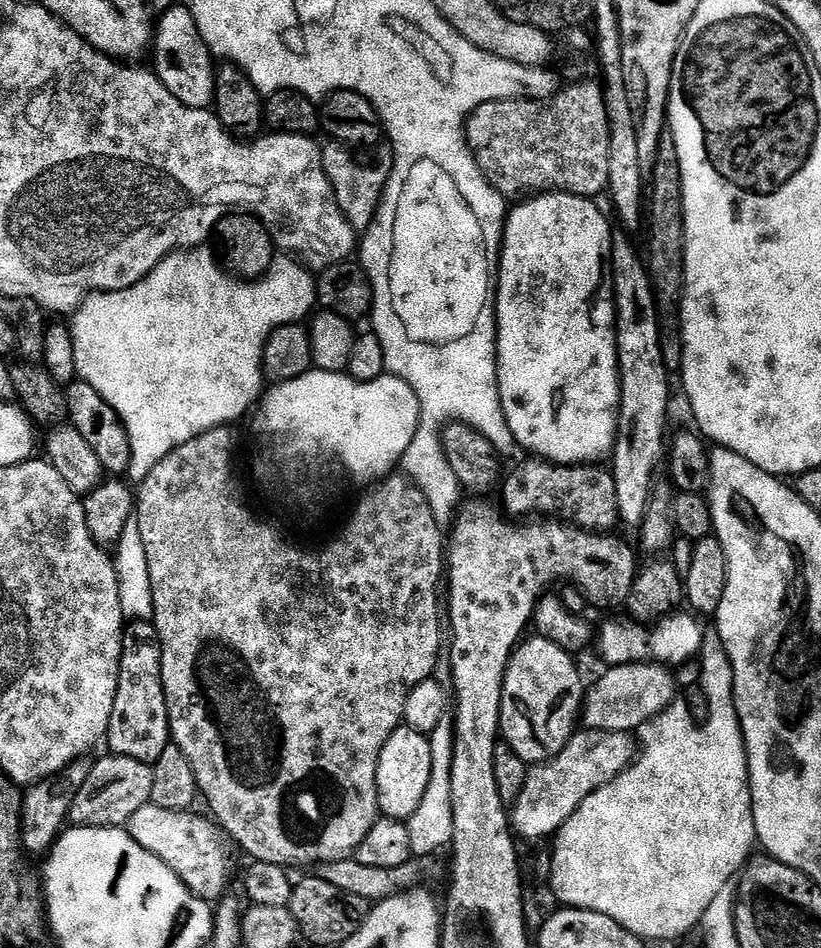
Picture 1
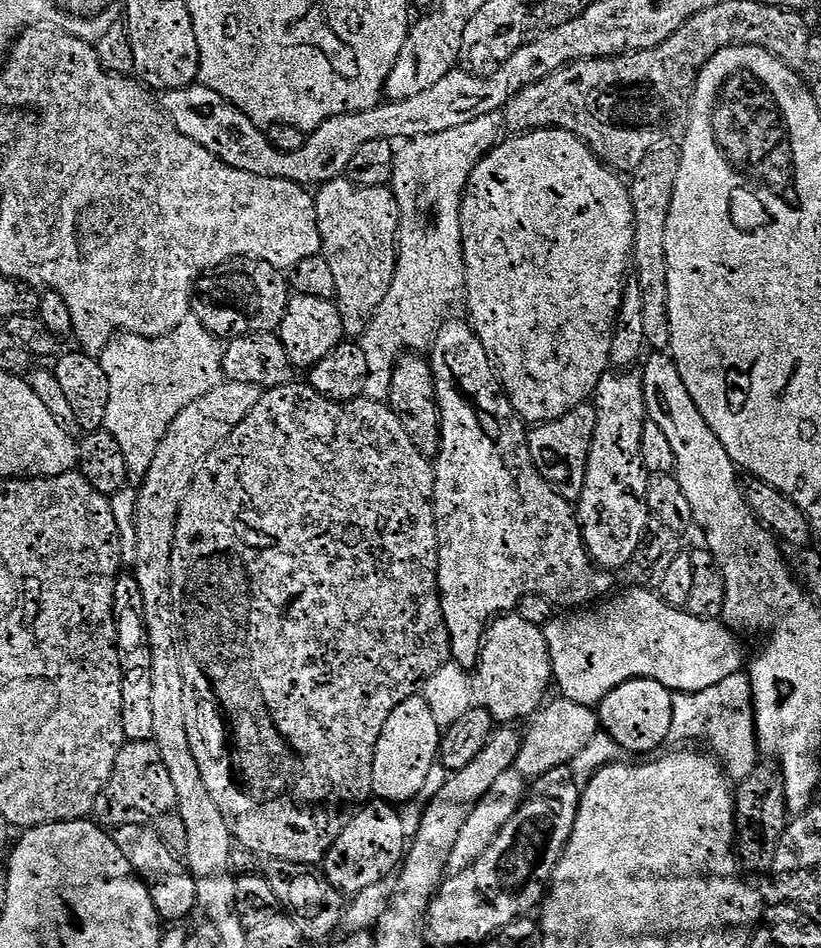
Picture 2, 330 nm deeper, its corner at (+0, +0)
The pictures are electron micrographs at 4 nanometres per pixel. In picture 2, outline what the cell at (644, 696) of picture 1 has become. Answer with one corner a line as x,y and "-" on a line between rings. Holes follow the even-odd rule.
563,698
556,700
556,702
549,701
540,709
529,723
528,732
525,731
521,739
515,771
527,779
534,780
552,769
569,765
580,754
580,750
584,750
588,742
600,732
599,718
595,709

